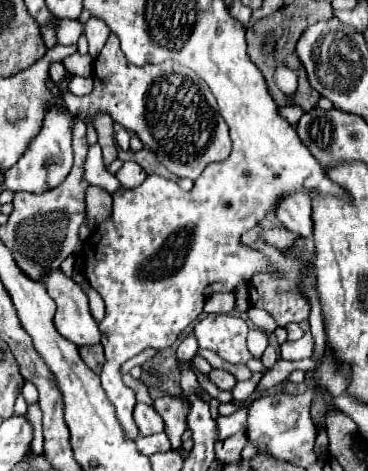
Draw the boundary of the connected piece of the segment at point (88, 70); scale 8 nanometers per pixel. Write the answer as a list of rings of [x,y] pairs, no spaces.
[[[78,52],[63,60],[65,68],[73,75],[90,77],[93,74],[94,59],[89,55],[81,55]]]

